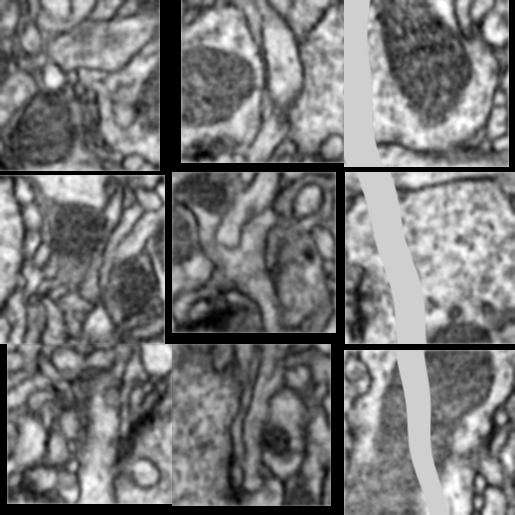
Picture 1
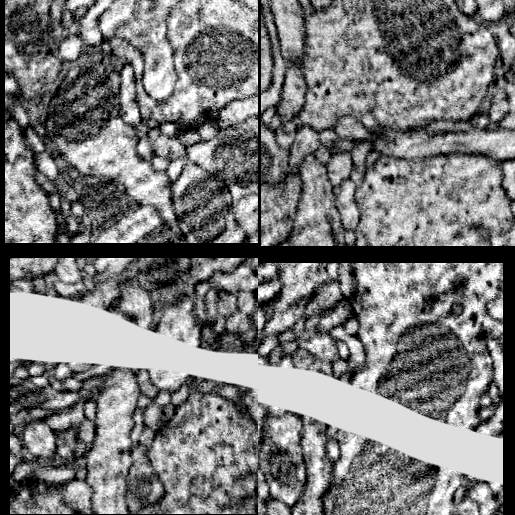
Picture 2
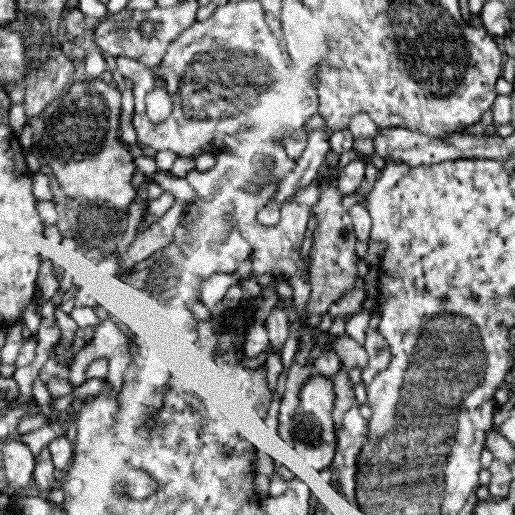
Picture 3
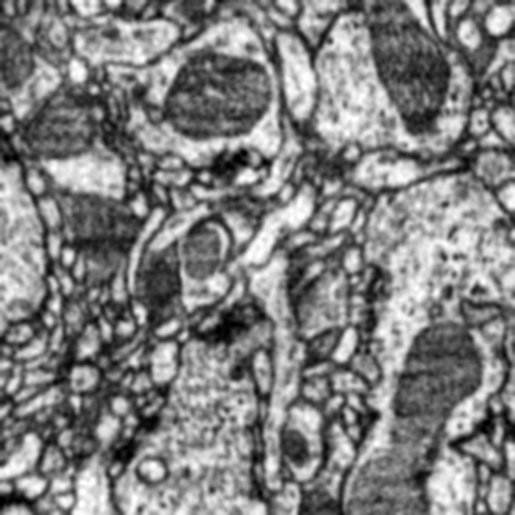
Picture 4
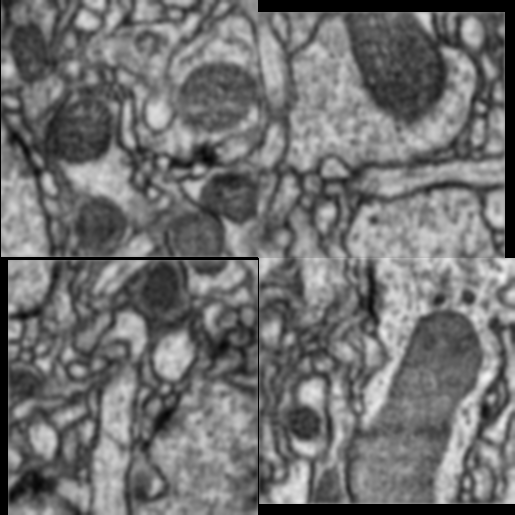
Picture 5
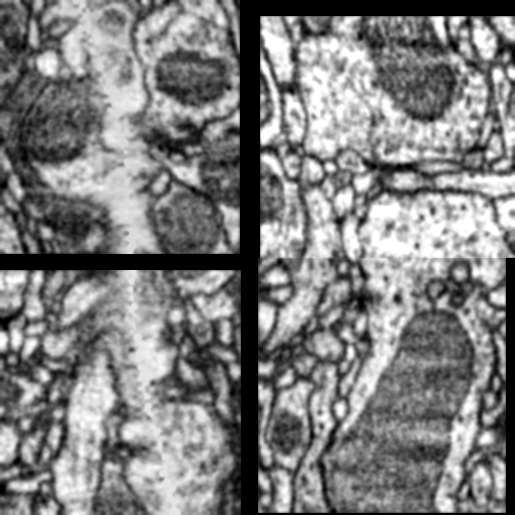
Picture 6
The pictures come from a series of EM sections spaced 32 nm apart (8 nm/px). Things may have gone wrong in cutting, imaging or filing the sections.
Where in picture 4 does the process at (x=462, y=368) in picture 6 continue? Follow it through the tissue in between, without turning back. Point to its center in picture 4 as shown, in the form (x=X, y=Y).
(x=443, y=239)

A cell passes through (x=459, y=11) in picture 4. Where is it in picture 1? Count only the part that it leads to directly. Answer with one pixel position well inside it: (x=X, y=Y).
(x=485, y=4)

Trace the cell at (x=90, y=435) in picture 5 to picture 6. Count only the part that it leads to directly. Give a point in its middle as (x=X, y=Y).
(x=55, y=433)

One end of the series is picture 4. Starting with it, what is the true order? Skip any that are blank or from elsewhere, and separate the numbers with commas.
4, 1, 3, 5, 2, 6

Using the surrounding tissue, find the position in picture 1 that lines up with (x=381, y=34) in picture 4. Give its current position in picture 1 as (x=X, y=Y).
(x=396, y=30)

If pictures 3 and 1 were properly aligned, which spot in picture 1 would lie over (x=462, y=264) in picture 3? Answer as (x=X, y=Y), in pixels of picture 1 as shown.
(x=471, y=277)

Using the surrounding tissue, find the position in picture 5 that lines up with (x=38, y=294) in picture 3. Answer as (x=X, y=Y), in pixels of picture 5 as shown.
(x=55, y=284)

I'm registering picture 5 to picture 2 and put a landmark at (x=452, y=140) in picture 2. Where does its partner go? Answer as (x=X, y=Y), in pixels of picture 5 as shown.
(x=433, y=171)

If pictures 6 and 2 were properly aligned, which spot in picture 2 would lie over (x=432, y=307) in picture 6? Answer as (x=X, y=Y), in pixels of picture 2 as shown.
(x=428, y=318)

